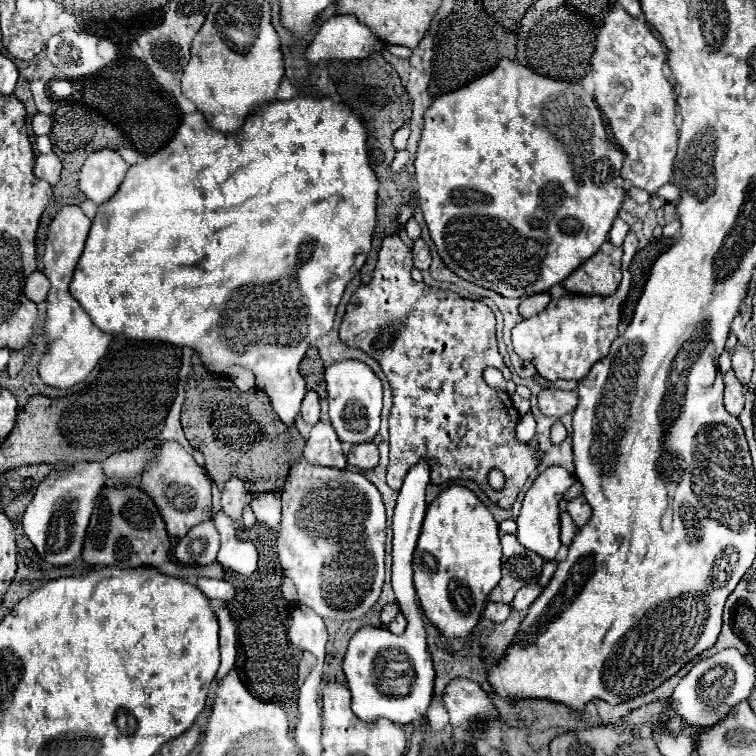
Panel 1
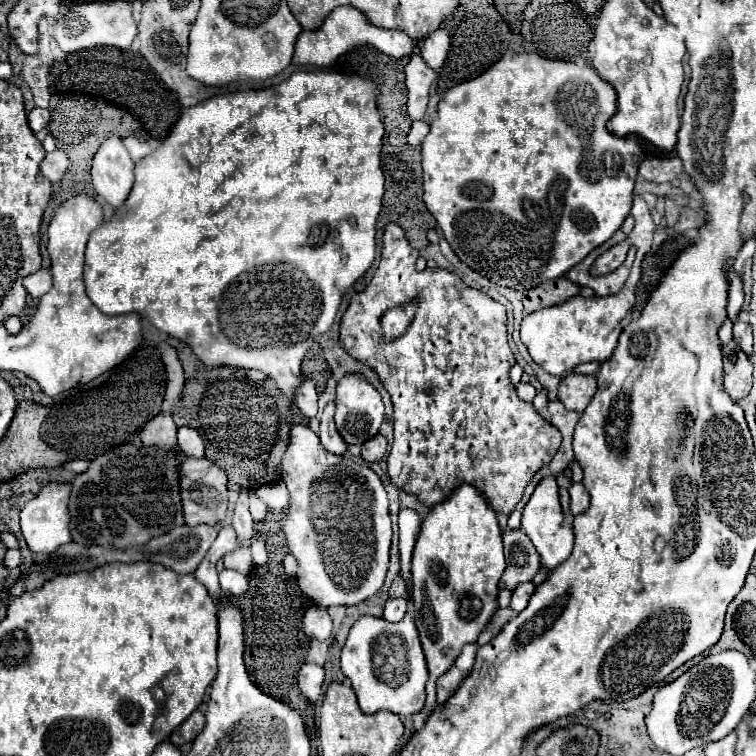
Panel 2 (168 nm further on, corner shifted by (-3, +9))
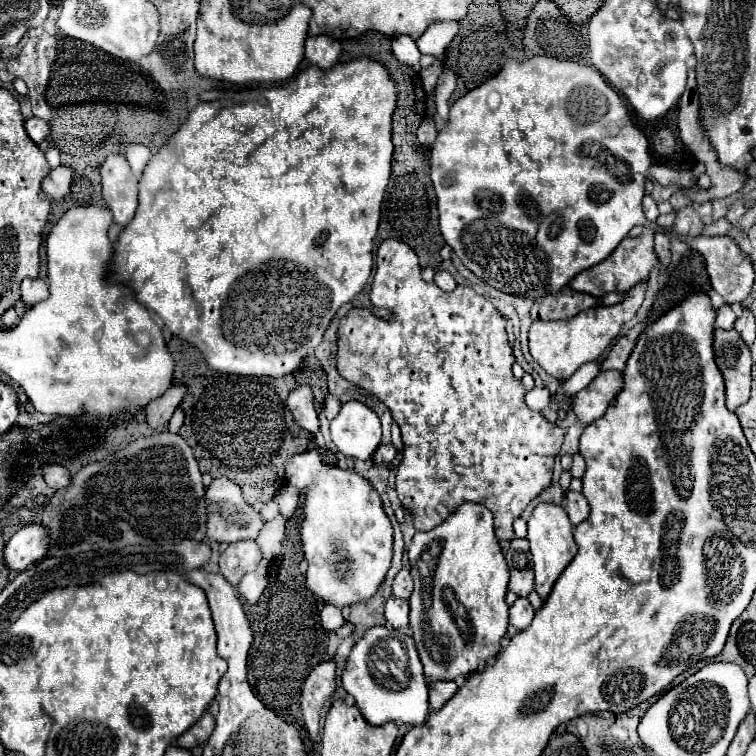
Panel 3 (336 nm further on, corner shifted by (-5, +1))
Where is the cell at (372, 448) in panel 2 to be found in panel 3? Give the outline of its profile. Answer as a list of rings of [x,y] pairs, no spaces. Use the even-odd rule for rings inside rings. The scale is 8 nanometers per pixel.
[[[388,443],[388,445],[380,445],[378,449],[376,449],[376,453],[374,453],[374,465],[388,465],[388,463],[392,463],[394,461],[394,457],[396,457],[396,447],[392,445],[392,443]]]

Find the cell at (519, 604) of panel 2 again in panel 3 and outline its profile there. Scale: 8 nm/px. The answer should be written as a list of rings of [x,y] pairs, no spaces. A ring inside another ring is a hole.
[[[518,597],[516,603],[510,607],[510,625],[514,625],[518,631],[526,629],[534,619],[534,609],[528,599]]]

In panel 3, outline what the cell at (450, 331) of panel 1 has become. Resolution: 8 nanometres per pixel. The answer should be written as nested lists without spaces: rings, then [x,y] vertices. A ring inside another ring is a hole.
[[[386,239],[386,241],[380,243],[378,253],[376,253],[376,275],[374,275],[374,281],[372,281],[370,301],[374,303],[374,307],[390,309],[394,313],[394,319],[392,321],[382,321],[376,315],[372,315],[368,309],[352,309],[346,317],[342,317],[340,325],[338,325],[336,369],[346,381],[350,381],[350,383],[362,387],[364,391],[372,393],[374,397],[378,397],[392,411],[394,421],[400,425],[404,451],[402,451],[402,461],[400,461],[400,465],[396,469],[396,491],[398,491],[398,499],[402,501],[402,505],[414,509],[414,527],[418,531],[430,531],[430,529],[438,527],[462,503],[472,501],[472,503],[486,505],[492,511],[496,537],[500,541],[512,541],[514,539],[514,529],[512,529],[514,519],[518,519],[522,515],[522,511],[530,505],[530,501],[534,497],[538,497],[544,489],[548,489],[550,483],[552,483],[554,459],[556,459],[556,455],[558,455],[558,451],[562,447],[564,431],[558,425],[552,425],[540,411],[532,411],[524,403],[526,389],[524,389],[522,381],[512,375],[514,355],[512,355],[512,347],[510,347],[508,335],[506,335],[506,321],[496,311],[496,307],[488,299],[484,299],[482,295],[478,295],[472,287],[466,287],[466,285],[458,285],[452,293],[440,291],[440,287],[436,287],[436,283],[426,283],[420,277],[420,271],[422,271],[422,267],[418,263],[418,257],[406,243],[400,243],[396,239]]]

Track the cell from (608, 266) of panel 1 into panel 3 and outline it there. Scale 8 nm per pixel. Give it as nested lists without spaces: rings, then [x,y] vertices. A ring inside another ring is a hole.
[[[646,229],[644,233],[640,233],[638,237],[626,237],[616,249],[614,253],[604,259],[602,263],[598,263],[596,267],[590,267],[588,271],[582,271],[580,275],[576,275],[570,281],[570,287],[574,291],[580,293],[588,293],[594,297],[602,297],[606,293],[612,291],[628,291],[632,289],[636,283],[650,279],[650,273],[654,271],[654,267],[658,265],[658,257],[654,253],[654,231]]]

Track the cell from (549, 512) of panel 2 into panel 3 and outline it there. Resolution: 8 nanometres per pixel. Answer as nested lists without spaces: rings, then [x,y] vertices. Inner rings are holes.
[[[540,503],[528,521],[528,539],[534,559],[534,573],[536,573],[536,593],[540,595],[542,601],[548,599],[552,585],[576,555],[576,541],[572,531],[574,529],[566,511],[554,503]]]

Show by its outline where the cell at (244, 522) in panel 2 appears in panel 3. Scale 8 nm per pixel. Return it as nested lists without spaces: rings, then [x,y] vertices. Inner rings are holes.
[[[236,541],[226,547],[226,551],[220,555],[220,573],[228,579],[230,585],[238,585],[240,579],[254,571],[260,563],[260,549],[256,541]]]

